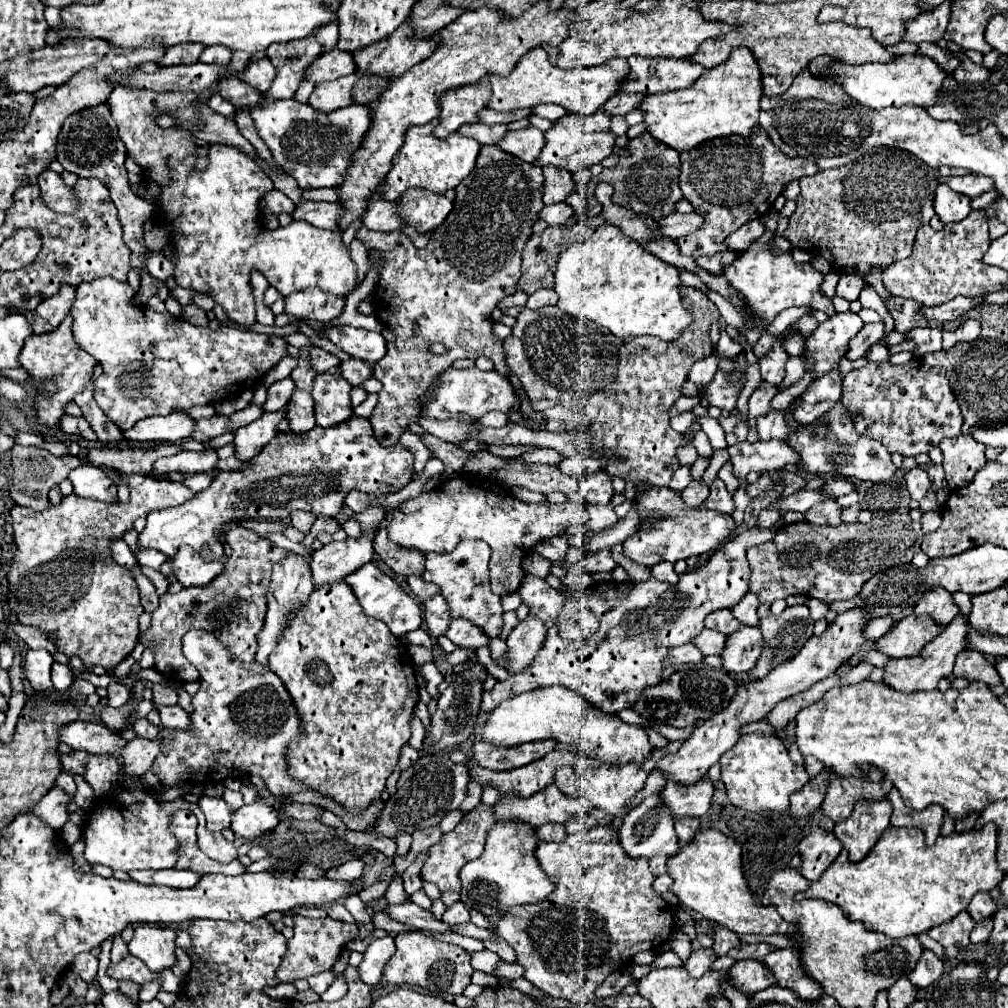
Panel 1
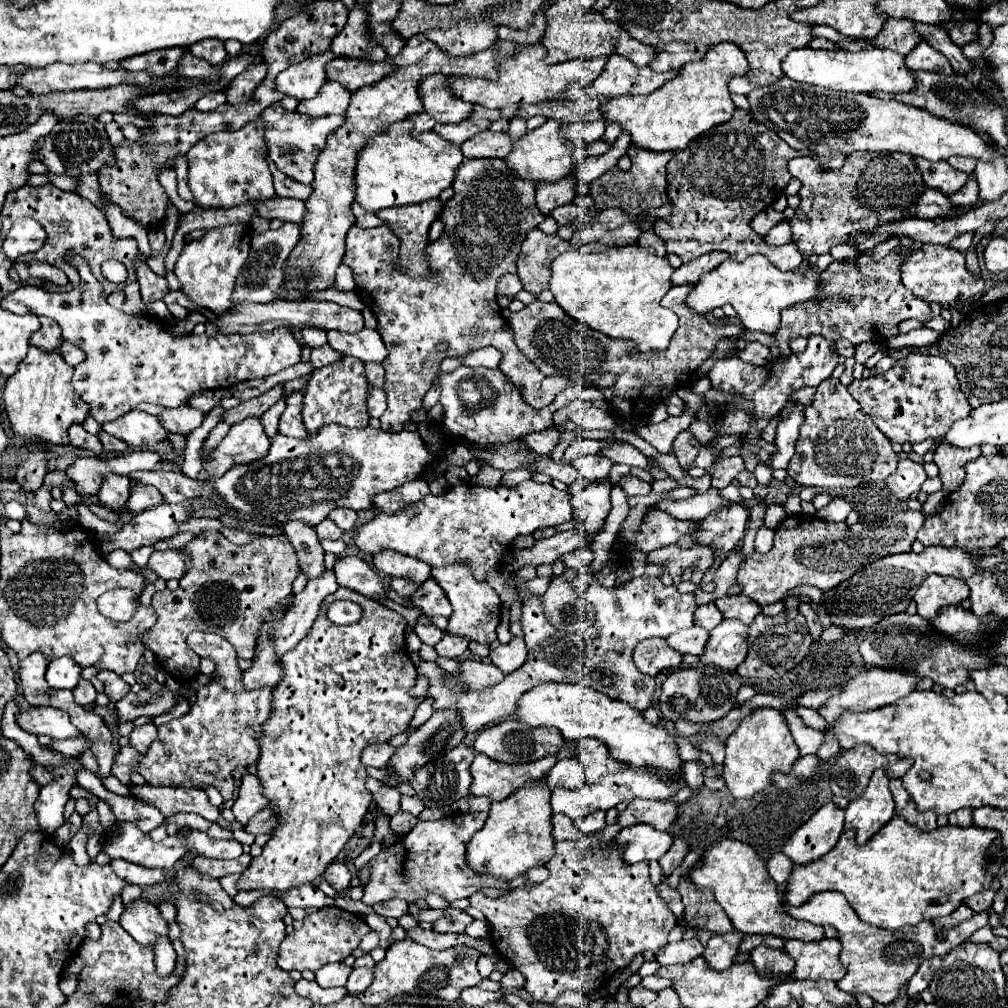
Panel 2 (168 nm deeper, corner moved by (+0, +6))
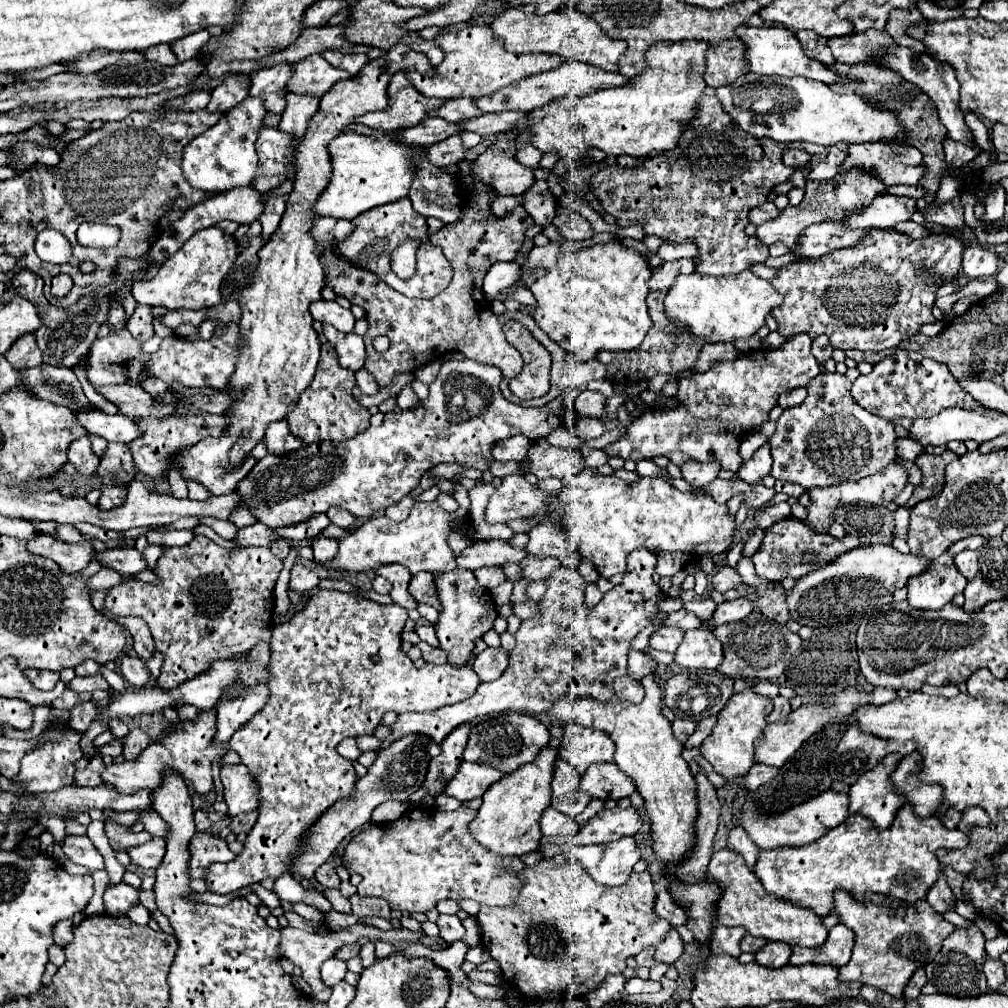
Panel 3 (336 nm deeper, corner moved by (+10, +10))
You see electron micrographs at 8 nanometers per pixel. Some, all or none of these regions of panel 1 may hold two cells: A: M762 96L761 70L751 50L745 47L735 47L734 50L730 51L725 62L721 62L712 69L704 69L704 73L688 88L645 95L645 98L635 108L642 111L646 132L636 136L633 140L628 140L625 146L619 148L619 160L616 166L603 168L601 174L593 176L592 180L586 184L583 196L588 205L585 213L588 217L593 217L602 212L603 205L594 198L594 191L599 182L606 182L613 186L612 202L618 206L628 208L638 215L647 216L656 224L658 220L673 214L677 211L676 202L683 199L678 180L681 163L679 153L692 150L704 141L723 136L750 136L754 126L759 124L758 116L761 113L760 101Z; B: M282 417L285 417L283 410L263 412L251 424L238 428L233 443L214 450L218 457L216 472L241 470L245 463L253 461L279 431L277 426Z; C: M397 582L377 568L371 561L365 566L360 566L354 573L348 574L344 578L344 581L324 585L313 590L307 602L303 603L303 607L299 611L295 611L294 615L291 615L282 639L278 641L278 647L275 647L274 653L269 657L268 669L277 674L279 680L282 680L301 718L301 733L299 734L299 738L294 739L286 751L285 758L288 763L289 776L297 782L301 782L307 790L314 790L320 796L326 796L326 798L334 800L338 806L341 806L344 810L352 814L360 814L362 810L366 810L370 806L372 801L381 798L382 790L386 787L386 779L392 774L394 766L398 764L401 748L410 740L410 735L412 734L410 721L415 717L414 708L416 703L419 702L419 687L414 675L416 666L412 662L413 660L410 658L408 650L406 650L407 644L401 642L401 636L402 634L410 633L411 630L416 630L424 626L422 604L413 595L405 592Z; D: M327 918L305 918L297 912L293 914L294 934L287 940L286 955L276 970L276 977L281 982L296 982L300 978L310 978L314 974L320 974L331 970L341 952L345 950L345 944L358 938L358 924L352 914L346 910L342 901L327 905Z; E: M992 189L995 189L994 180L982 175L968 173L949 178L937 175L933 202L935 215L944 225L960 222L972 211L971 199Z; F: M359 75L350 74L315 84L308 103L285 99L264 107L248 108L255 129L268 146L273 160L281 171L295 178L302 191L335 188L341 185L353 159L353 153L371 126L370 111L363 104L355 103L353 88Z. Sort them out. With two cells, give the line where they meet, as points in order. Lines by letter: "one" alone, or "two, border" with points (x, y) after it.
A: two, border (646, 133), (649, 133), (656, 140), (669, 145), (678, 153)
B: two, border (233, 442), (234, 455), (245, 462)
C: two, border (342, 581), (350, 588), (363, 611), (383, 621), (390, 631), (400, 639)
D: two, border (328, 917), (342, 920), (355, 922)
E: two, border (937, 183), (946, 183), (952, 189), (970, 199)
F: two, border (306, 103), (325, 113), (355, 103)

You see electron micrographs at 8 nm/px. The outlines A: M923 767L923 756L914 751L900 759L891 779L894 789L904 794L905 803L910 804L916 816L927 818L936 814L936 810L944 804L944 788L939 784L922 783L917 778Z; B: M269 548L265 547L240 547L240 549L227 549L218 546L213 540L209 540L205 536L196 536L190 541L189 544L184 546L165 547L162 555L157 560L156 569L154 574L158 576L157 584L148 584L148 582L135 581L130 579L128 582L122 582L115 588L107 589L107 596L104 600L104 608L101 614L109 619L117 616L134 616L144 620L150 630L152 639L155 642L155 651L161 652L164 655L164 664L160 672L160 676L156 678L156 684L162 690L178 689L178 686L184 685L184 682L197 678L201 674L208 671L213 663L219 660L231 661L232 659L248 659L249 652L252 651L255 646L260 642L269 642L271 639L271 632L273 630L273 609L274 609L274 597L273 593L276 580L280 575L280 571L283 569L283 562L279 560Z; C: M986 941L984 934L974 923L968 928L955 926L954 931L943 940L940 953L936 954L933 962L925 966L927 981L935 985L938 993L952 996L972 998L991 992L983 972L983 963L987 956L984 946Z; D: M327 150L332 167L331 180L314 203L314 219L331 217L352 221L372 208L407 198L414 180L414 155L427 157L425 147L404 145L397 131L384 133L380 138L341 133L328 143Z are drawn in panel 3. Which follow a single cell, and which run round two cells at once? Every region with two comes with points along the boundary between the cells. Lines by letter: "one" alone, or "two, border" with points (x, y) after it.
A: one
B: one
C: one
D: one

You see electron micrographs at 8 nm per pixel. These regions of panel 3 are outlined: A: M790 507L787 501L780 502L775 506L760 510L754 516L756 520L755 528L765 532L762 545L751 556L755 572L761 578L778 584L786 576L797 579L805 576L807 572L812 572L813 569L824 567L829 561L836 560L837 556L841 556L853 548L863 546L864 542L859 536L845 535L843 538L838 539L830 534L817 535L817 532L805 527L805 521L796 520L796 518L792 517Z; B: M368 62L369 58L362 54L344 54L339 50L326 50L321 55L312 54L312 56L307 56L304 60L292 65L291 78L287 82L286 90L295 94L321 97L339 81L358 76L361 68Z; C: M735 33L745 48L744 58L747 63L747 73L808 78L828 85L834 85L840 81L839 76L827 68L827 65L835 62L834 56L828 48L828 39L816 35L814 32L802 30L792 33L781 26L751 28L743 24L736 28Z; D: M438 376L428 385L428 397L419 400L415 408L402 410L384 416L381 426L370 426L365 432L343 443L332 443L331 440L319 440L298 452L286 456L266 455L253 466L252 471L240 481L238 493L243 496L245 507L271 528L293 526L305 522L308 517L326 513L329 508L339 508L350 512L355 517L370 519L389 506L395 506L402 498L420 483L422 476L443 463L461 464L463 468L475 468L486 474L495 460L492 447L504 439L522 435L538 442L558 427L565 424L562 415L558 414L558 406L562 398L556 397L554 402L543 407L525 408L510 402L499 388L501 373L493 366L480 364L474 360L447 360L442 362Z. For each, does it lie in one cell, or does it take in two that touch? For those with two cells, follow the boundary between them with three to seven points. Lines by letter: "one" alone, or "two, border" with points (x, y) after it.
A: two, border (791, 517), (785, 517), (777, 521), (765, 533)
B: two, border (321, 54), (330, 63), (343, 69), (350, 76)
C: two, border (795, 33), (801, 49), (813, 59), (826, 65)
D: one

